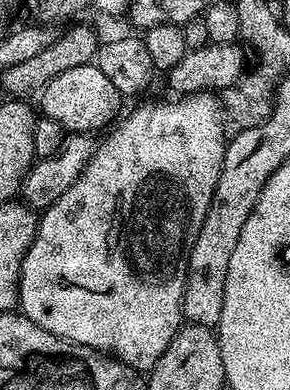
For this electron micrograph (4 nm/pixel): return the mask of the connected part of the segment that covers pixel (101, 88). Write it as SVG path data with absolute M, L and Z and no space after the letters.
M94 62L76 66L73 70L64 70L64 74L56 74L56 78L52 78L52 82L42 88L40 99L41 115L60 122L60 126L70 134L91 134L97 128L105 129L113 125L119 115L118 107L124 104L124 98L116 86L108 82L104 70L100 70Z

